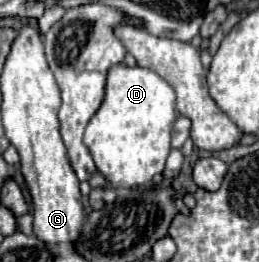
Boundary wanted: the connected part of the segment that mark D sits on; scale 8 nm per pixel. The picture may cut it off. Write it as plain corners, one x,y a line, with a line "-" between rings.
121,63
109,69
105,99
91,117
83,143
89,147
97,171
113,189
147,185
153,175
165,169
175,117
175,93
171,85
151,69

